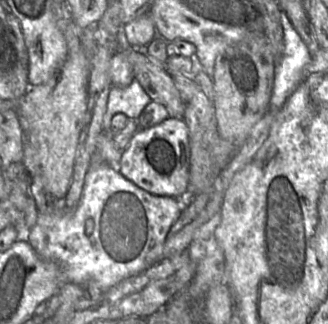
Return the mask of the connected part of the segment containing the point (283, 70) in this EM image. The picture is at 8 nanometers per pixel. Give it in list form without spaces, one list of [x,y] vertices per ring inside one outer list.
[[[283,11],[279,19],[283,28],[284,50],[275,63],[272,95],[266,111],[275,117],[303,80],[306,67],[312,60],[307,45]]]

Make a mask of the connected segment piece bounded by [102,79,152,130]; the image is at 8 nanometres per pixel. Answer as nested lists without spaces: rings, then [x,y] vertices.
[[[134,80],[126,87],[111,86],[102,127],[109,130],[115,114],[122,113],[128,119],[137,120],[145,107],[151,102],[141,84]]]

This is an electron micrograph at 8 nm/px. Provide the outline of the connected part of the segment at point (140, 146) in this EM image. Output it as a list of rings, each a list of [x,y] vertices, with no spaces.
[[[168,117],[163,122],[151,128],[138,129],[128,146],[122,150],[120,163],[117,167],[127,180],[143,190],[159,196],[168,196],[175,199],[184,197],[189,182],[190,146],[188,126],[182,118]]]

